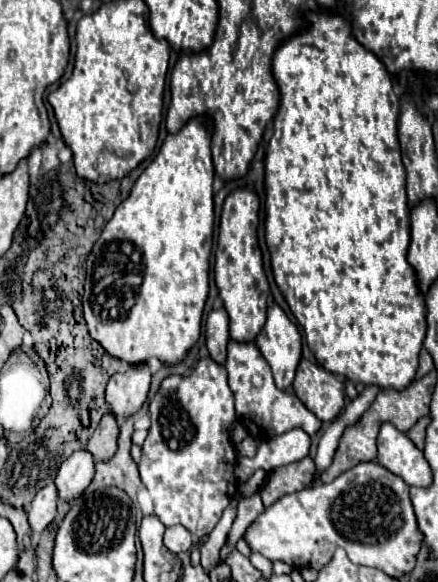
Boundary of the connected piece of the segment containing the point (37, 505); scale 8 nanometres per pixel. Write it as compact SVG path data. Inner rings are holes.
M54 484L44 486L36 498L32 500L28 508L28 522L32 526L32 532L42 532L56 516L56 502L58 502L58 490Z

